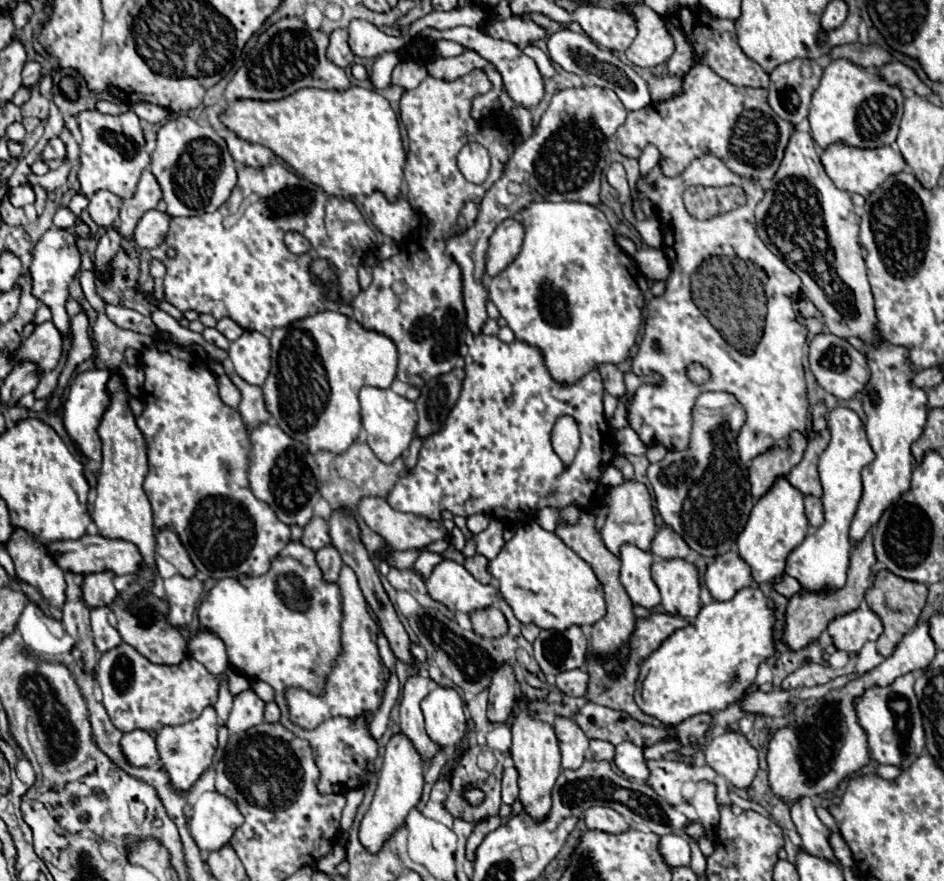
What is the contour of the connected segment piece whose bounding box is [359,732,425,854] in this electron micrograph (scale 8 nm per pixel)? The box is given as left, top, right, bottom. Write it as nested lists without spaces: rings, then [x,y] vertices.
[[[403,732],[391,736],[383,756],[383,768],[379,772],[379,782],[375,790],[375,798],[371,802],[369,812],[365,814],[359,830],[359,840],[369,852],[379,852],[383,842],[407,820],[407,814],[413,806],[417,806],[423,790],[423,760],[419,760],[419,752]]]

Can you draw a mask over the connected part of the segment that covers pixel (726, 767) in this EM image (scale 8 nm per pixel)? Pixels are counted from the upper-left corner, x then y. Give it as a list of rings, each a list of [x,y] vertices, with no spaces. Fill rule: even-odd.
[[[727,730],[709,740],[705,762],[735,788],[749,788],[757,772],[757,750],[737,730]]]

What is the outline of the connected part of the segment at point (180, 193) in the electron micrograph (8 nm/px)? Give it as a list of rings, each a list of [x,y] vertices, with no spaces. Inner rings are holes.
[[[185,114],[169,118],[169,122],[165,122],[159,128],[157,148],[151,154],[151,172],[155,174],[157,182],[161,184],[163,200],[167,202],[169,216],[197,216],[197,214],[205,214],[207,210],[213,212],[229,198],[233,186],[237,184],[235,162],[227,150],[225,140],[211,126],[201,126]]]

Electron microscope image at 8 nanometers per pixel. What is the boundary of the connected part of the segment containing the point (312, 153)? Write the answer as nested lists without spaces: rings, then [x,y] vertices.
[[[357,84],[349,86],[343,92],[301,88],[283,100],[235,100],[219,118],[239,138],[273,150],[303,178],[321,186],[331,196],[367,196],[375,190],[381,190],[389,200],[395,200],[399,196],[405,166],[399,124],[389,102],[375,90]]]

